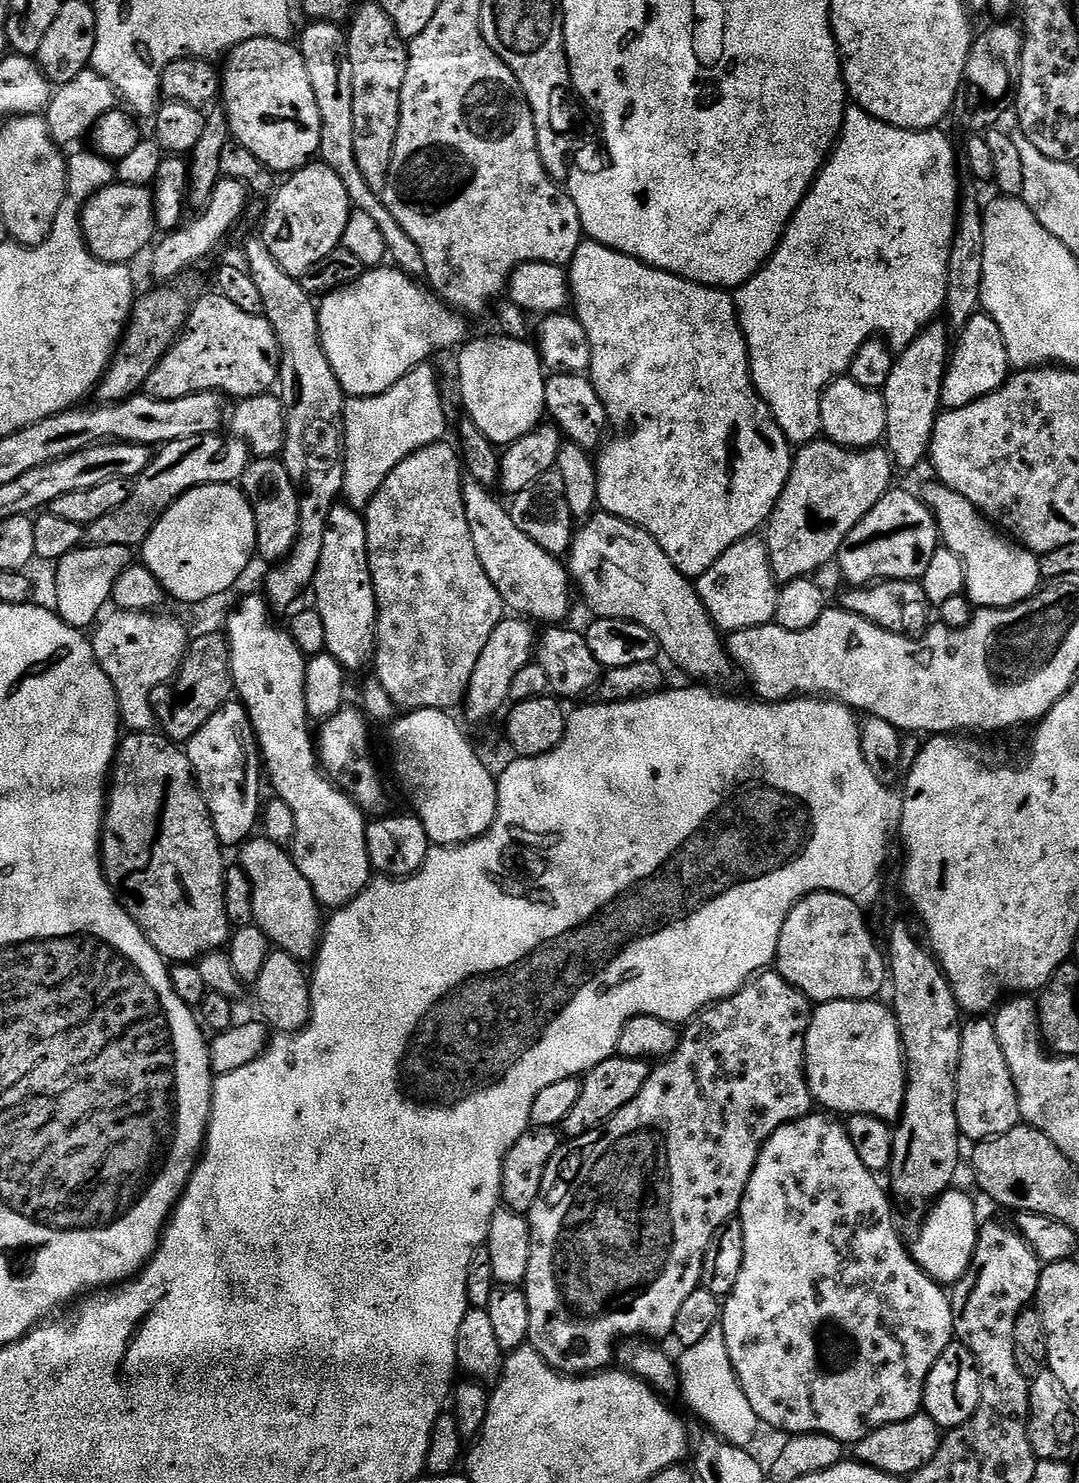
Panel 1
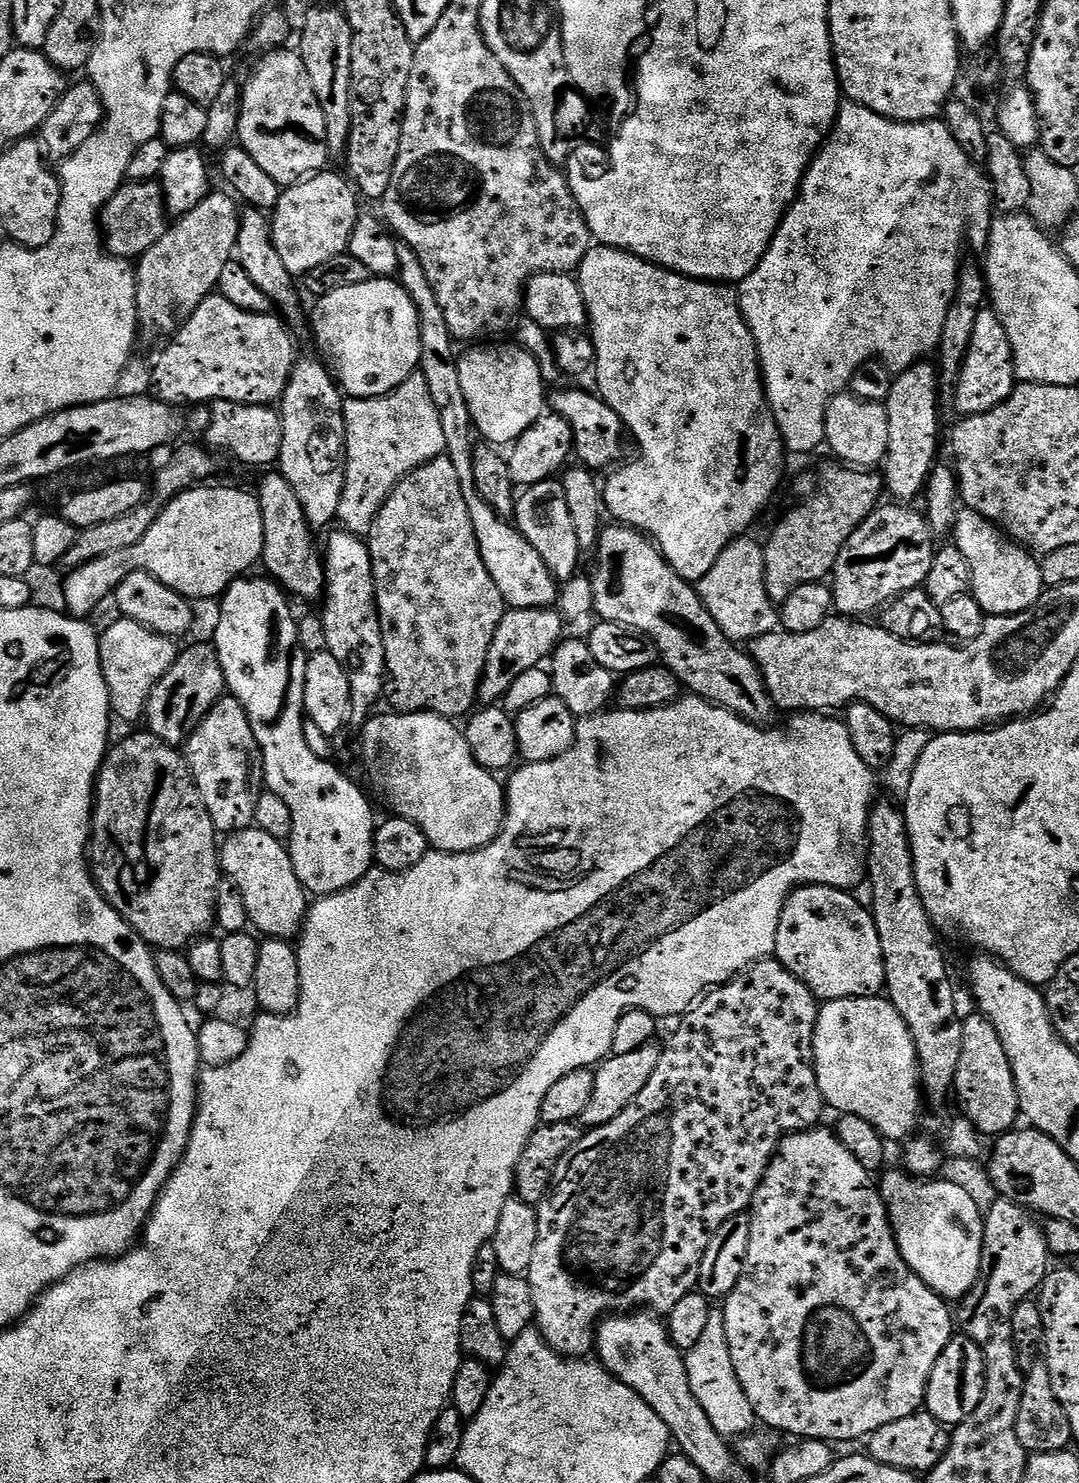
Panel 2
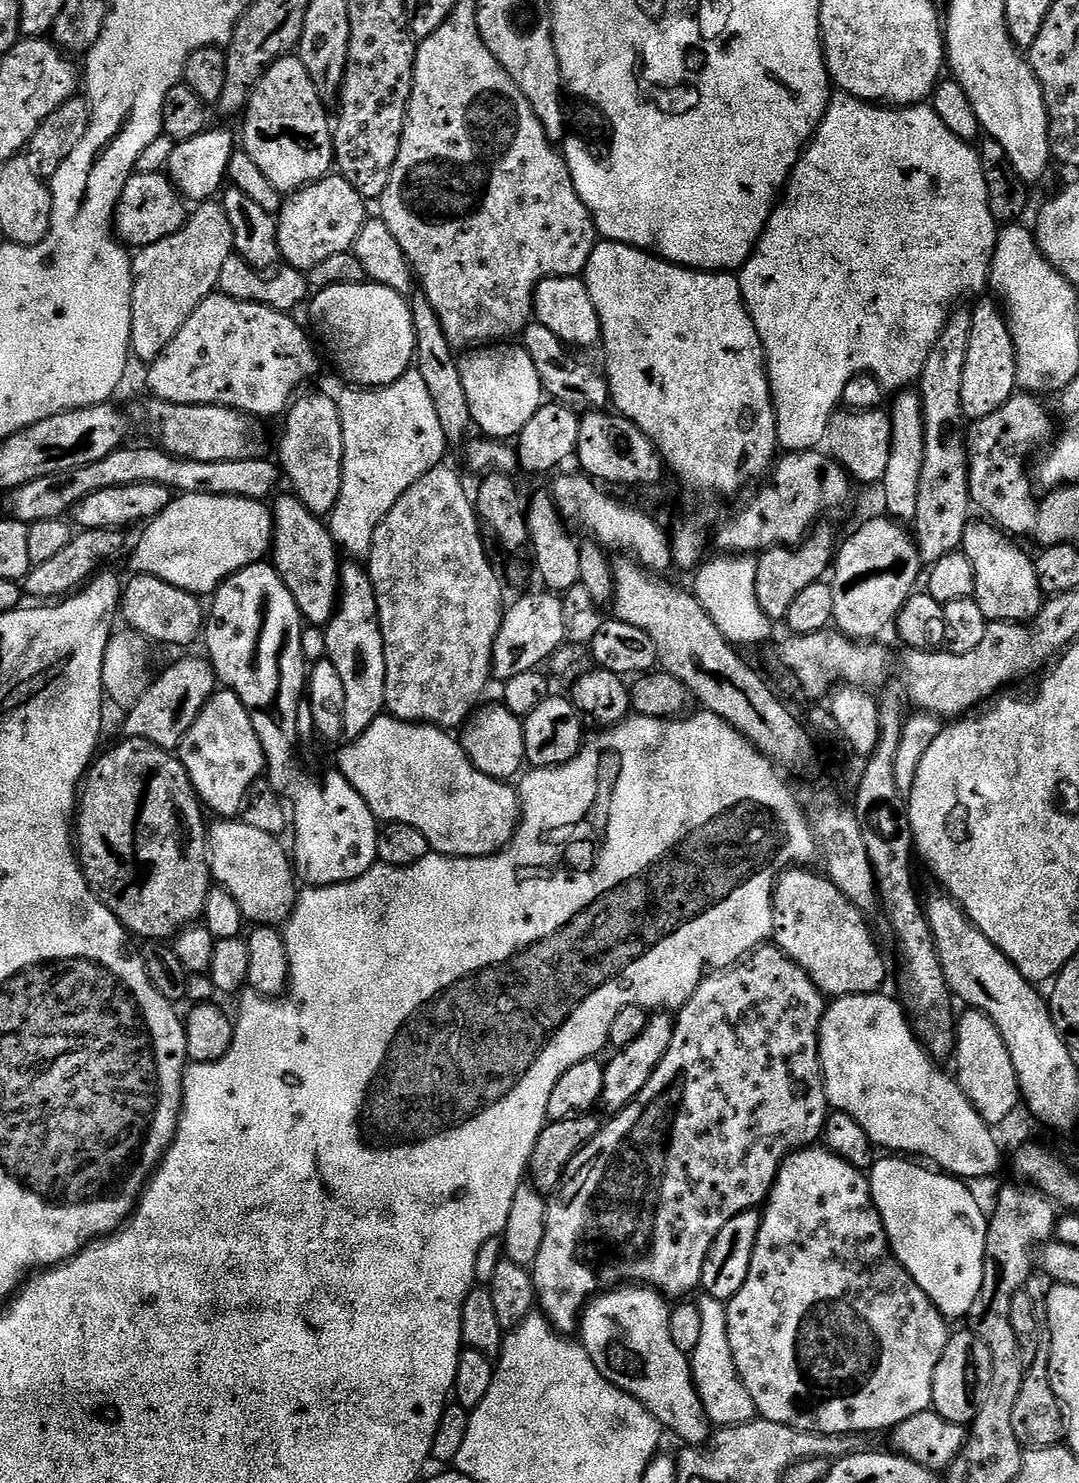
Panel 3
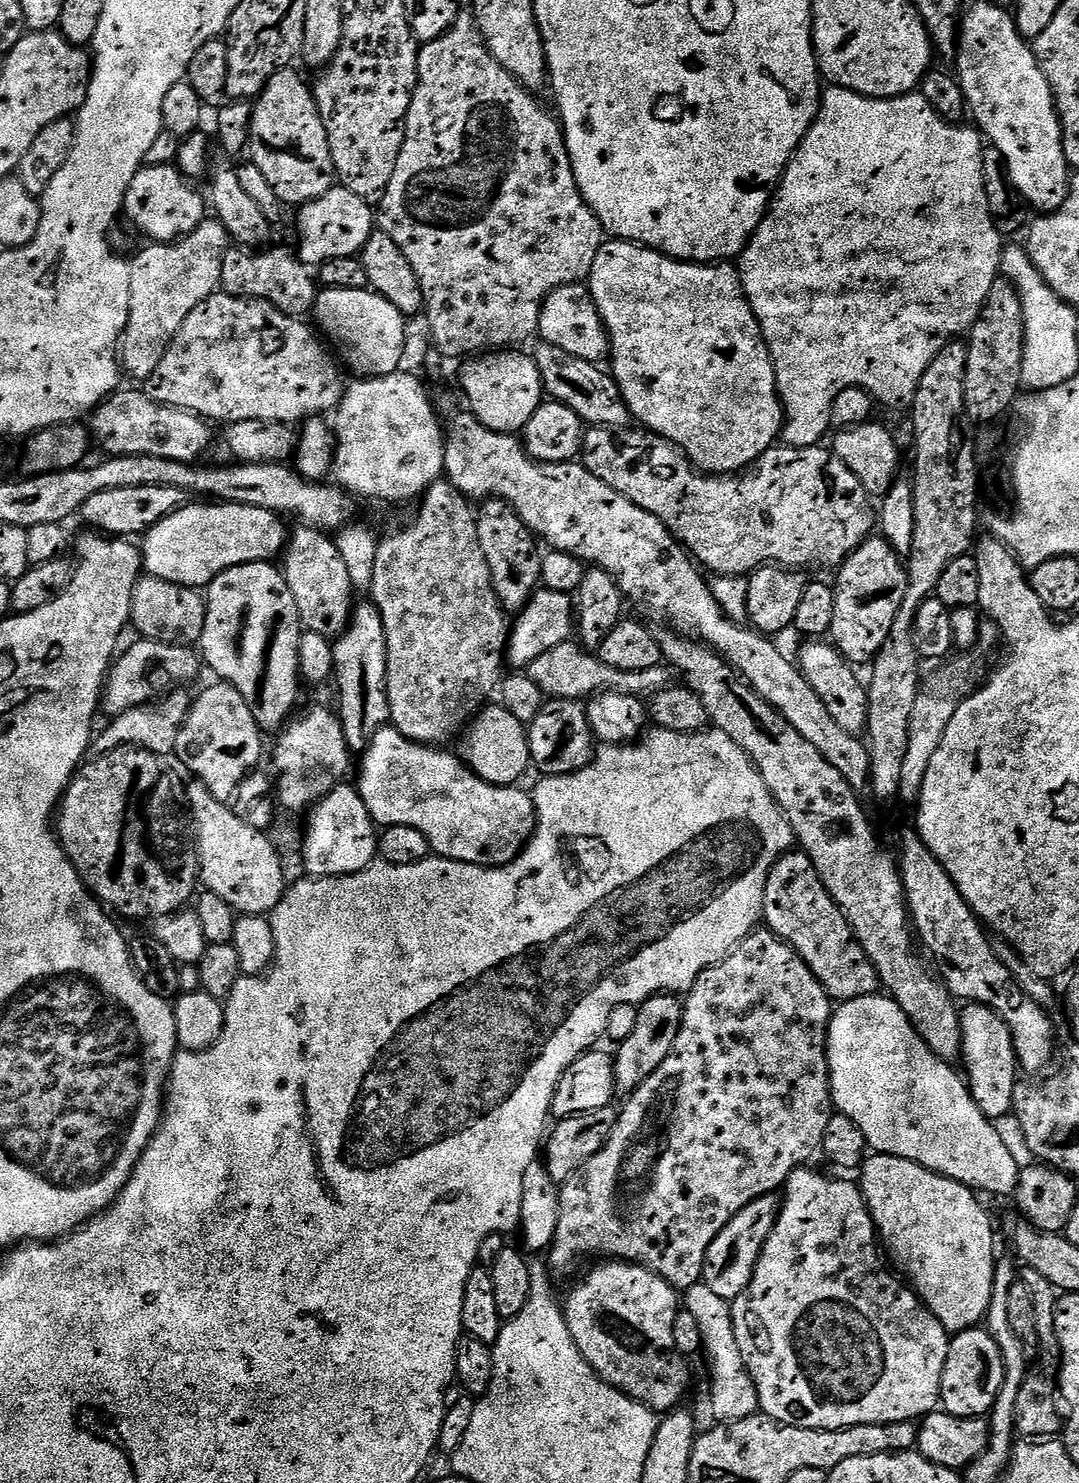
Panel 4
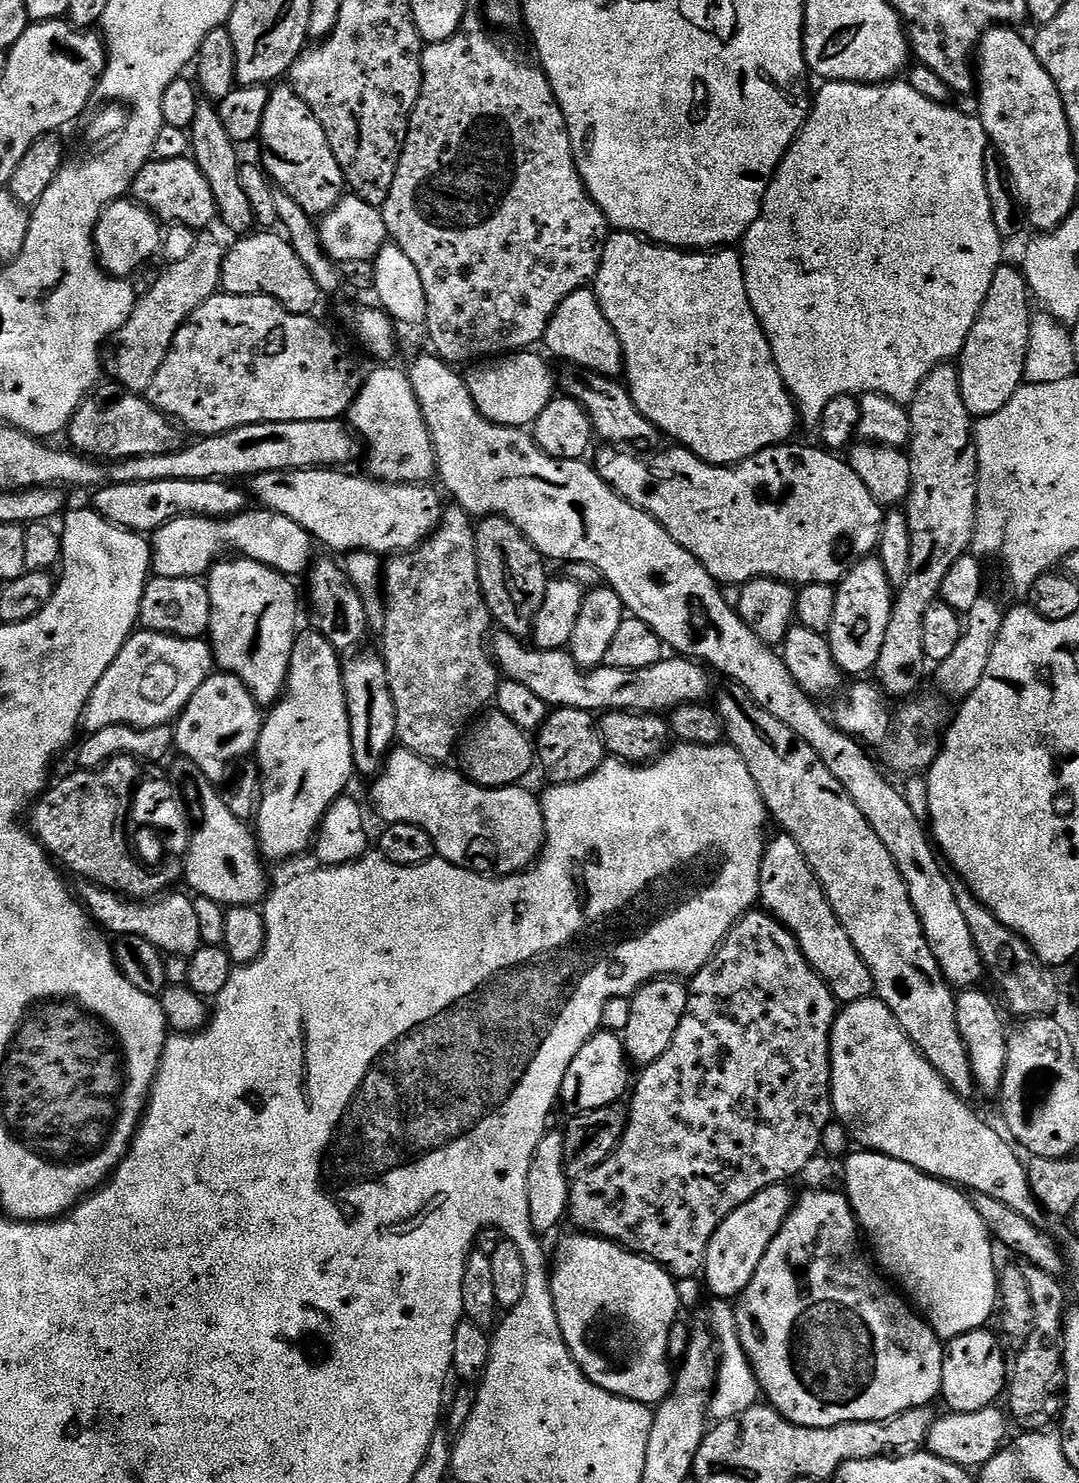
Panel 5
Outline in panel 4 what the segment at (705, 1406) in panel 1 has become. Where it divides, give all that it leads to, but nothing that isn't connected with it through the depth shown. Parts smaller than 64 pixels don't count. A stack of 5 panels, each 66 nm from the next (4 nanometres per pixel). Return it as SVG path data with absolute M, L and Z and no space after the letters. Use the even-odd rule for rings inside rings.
M703 1282L687 1288L685 1296L688 1297L685 1300L683 1297L682 1304L687 1311L693 1312L695 1316L701 1318L712 1316L712 1332L710 1328L710 1343L707 1345L706 1352L712 1355L712 1412L716 1415L715 1419L720 1422L727 1422L757 1415L760 1407L758 1394L754 1382L742 1362L742 1350L738 1350L738 1338L734 1338L731 1303L726 1298L718 1298L718 1294L714 1294L714 1290L710 1290L710 1286L706 1286Z

